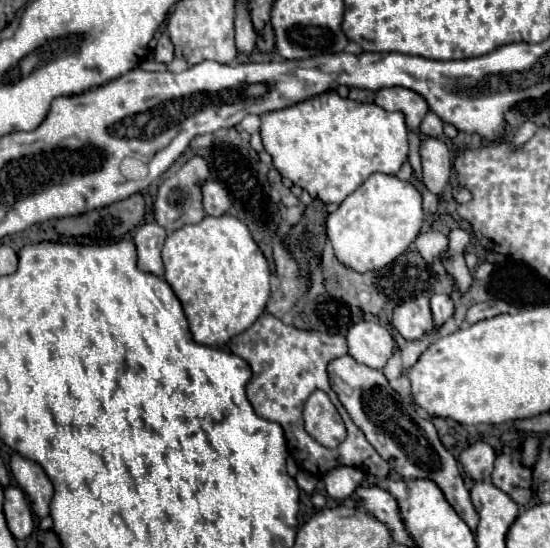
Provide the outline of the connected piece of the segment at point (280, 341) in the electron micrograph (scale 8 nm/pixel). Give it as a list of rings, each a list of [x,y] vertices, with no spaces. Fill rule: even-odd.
[[[263,314],[257,318],[257,322],[251,328],[233,336],[227,346],[233,354],[241,356],[251,366],[253,378],[247,384],[247,396],[259,416],[283,426],[287,448],[301,470],[311,472],[315,476],[317,474],[325,476],[329,470],[337,466],[355,466],[355,468],[361,468],[365,474],[373,474],[381,480],[389,476],[389,464],[377,454],[377,450],[367,442],[365,434],[353,424],[353,420],[341,406],[337,394],[329,386],[327,362],[331,362],[331,358],[347,354],[347,342],[343,334],[323,334],[315,330],[301,330],[301,328],[283,324],[273,314]],[[315,390],[323,390],[329,394],[331,402],[335,404],[335,408],[339,410],[345,422],[347,438],[335,450],[317,444],[313,438],[309,438],[309,434],[303,428],[303,418],[301,418],[303,404],[309,398],[309,394]]]

